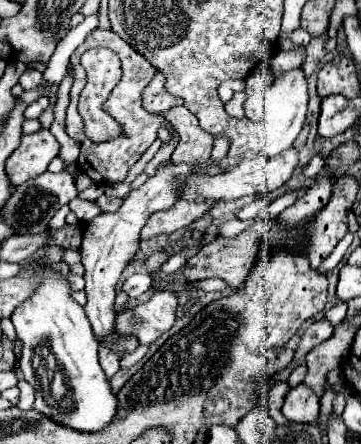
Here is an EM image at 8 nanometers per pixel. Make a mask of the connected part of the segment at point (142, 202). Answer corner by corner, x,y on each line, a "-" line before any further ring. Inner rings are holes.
173,163
173,165
161,167
153,177
145,181
145,185
131,191
131,195
123,201
117,213
103,213
95,217
93,221
89,221
85,227
85,235
81,243
81,263
85,267
87,303
83,309
91,321
93,333
99,339
99,343
119,357
133,353
139,347
139,341
135,341
135,337
119,337
119,333
115,333
115,315
117,315
115,313
115,287
119,283
123,269
129,265
129,261
139,249
139,233
143,225
147,223
147,217
179,201
175,193
175,177
191,173
191,171
195,171
195,167
187,163

